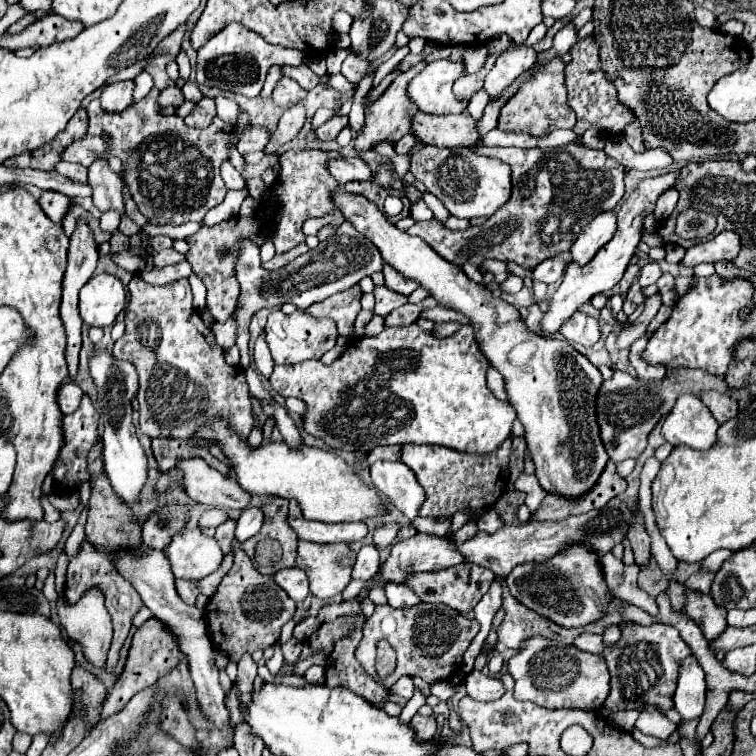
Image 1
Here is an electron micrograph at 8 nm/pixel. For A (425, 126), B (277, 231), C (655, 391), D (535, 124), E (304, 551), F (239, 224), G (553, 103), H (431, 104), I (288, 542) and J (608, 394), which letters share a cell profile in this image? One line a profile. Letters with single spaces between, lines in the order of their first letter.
A
B F
C J
D G
E
H
I

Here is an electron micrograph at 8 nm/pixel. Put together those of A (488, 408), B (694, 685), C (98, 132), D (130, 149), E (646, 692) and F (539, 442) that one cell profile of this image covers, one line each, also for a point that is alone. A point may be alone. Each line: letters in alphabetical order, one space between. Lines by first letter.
A
B
C D
E
F

